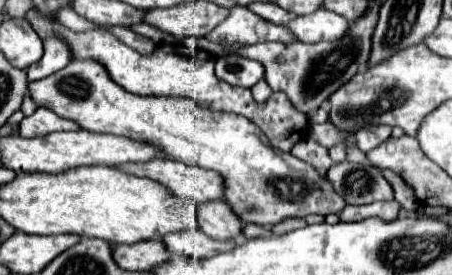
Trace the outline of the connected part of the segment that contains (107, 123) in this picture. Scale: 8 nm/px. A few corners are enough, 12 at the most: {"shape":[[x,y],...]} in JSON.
{"shape":[[73,60],[29,96],[89,132],[219,172],[243,222],[341,212],[245,116],[131,94]]}

